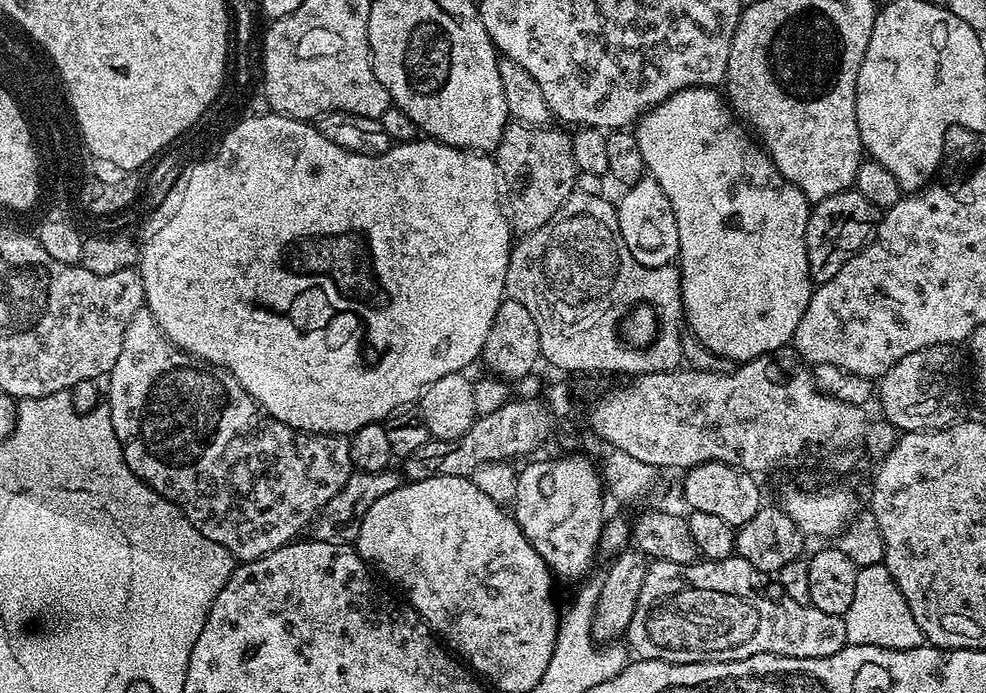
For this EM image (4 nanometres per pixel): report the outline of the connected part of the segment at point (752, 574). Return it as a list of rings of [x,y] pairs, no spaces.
[[[735,554],[725,560],[704,560],[694,564],[652,560],[642,582],[642,594],[638,594],[634,618],[630,618],[626,640],[639,659],[665,660],[671,664],[745,660],[754,654],[826,658],[830,654],[838,654],[838,650],[848,643],[843,616],[825,614],[810,603],[794,602],[794,598],[787,596],[779,584],[770,582],[769,573],[759,572],[750,566],[750,562]]]

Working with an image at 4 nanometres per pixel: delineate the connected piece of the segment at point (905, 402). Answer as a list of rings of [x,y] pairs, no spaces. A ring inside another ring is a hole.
[[[935,344],[934,346],[926,346],[922,350],[914,350],[914,354],[906,354],[906,358],[902,358],[902,362],[898,362],[894,366],[890,366],[890,370],[886,370],[886,374],[879,377],[878,380],[878,400],[880,396],[880,408],[884,411],[884,416],[893,424],[894,427],[900,428],[901,433],[906,432],[932,432],[935,428],[948,428],[951,424],[957,423],[961,419],[960,407],[964,404],[964,380],[960,377],[960,360],[956,357],[957,349],[951,344]]]

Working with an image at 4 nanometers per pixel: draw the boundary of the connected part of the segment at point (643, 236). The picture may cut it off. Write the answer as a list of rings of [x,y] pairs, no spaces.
[[[647,174],[625,192],[628,193],[616,204],[616,213],[622,238],[630,254],[634,254],[634,258],[647,268],[661,268],[672,264],[680,255],[680,247],[678,246],[678,222],[674,218],[670,198],[662,194],[662,186],[658,186],[656,179]]]

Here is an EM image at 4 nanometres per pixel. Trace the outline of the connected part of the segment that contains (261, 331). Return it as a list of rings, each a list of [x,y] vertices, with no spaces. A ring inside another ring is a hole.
[[[269,114],[267,116],[245,115],[224,136],[220,149],[212,157],[198,161],[193,167],[187,168],[171,186],[166,196],[161,200],[156,210],[151,214],[140,237],[144,251],[138,259],[138,271],[144,283],[144,303],[154,314],[158,326],[183,352],[188,352],[195,359],[202,360],[206,364],[217,364],[219,368],[225,368],[232,372],[238,382],[242,382],[242,390],[250,394],[256,403],[264,409],[268,416],[278,418],[278,422],[290,425],[301,432],[326,432],[329,434],[351,434],[367,424],[379,424],[387,421],[387,416],[395,408],[403,404],[415,405],[420,395],[428,389],[428,385],[438,378],[446,378],[451,372],[464,372],[468,370],[475,360],[481,359],[486,342],[486,334],[490,334],[490,326],[494,326],[494,314],[498,314],[498,306],[505,300],[506,270],[512,257],[514,247],[514,233],[511,223],[502,207],[502,181],[500,171],[496,169],[496,161],[491,155],[482,152],[473,152],[463,148],[455,148],[449,144],[442,144],[431,138],[417,138],[408,144],[393,143],[382,154],[377,156],[363,156],[354,154],[350,150],[342,150],[342,146],[334,146],[330,138],[326,138],[320,132],[315,123],[295,120],[289,116]]]

